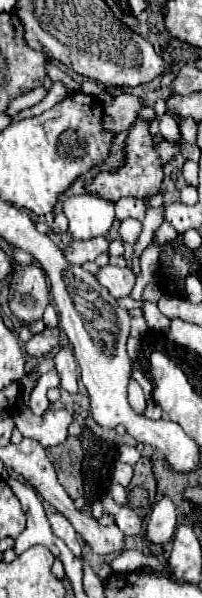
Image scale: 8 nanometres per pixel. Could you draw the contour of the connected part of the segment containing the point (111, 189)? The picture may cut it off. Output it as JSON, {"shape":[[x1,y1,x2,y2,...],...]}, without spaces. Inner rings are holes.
{"shape":[[137,122,133,124,133,128,129,130,129,138,127,138,127,158,125,158,125,166,119,172,103,172,97,178,93,178,91,182,87,182,87,188,91,194,97,194,109,202,117,202,123,196,133,196,133,198,145,198,145,196,153,196,155,192,161,190,161,182,163,182,163,164,167,164,177,152,179,152,179,144,171,144,167,140,163,140,159,144,159,148,153,144,151,134,149,134,149,122]]}

